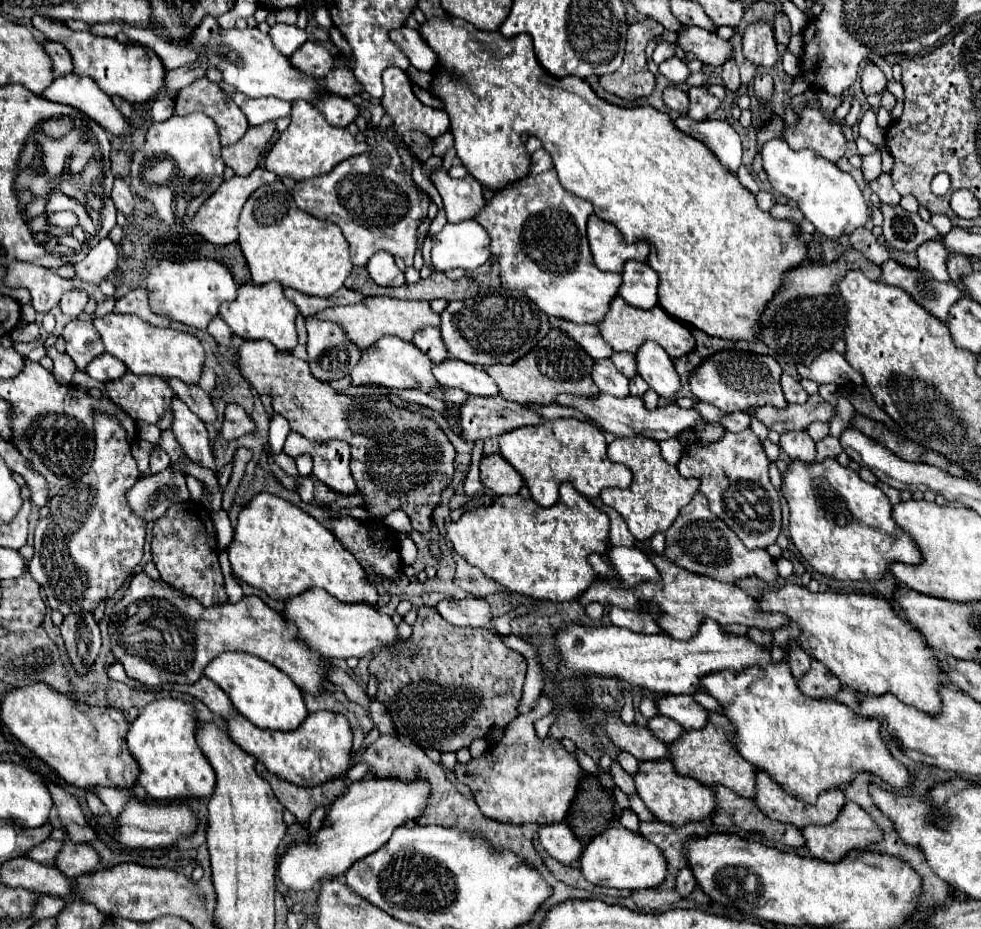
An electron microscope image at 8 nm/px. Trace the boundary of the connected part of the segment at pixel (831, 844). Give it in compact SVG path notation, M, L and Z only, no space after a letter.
M846 803L838 815L838 819L830 825L808 825L802 829L802 837L806 839L806 849L812 853L816 859L826 859L826 861L838 861L842 859L848 851L852 849L866 849L870 843L880 841L882 833L878 825L862 811L856 803Z

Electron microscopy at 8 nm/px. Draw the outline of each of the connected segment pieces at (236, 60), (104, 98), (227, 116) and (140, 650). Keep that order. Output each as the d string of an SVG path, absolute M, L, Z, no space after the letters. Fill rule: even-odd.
M206 15L202 19L202 25L198 25L192 35L182 43L184 49L192 49L198 53L198 47L204 49L204 57L210 65L214 65L222 73L222 81L232 85L236 91L248 95L248 97L278 97L284 101L304 99L314 101L318 89L326 89L330 93L336 93L340 97L358 95L362 89L358 87L352 71L348 65L328 73L324 79L314 79L298 73L296 68L290 65L288 57L280 55L276 47L270 43L270 37L266 33L260 33L256 27L248 27L244 31L238 29L220 29L216 19Z
M74 73L62 75L44 89L42 97L80 109L114 135L126 135L130 131L128 119L122 117L122 113L114 107L112 99L102 89L98 89L98 83L94 79L78 77Z
M200 79L190 87L180 89L176 103L176 115L190 115L194 111L212 117L220 129L222 145L236 143L248 129L248 121L242 111L228 99L228 95L208 79Z
M136 573L124 593L124 597L116 603L114 609L114 621L108 623L108 635L110 635L110 651L114 653L116 661L120 661L126 667L126 675L144 683L144 685L164 685L164 683L196 683L204 675L204 667L222 651L242 651L256 655L280 671L284 671L300 689L308 693L320 693L324 689L326 681L326 663L322 659L308 651L302 643L296 641L296 631L294 627L286 625L282 615L278 611L272 611L260 597L248 595L242 597L238 603L224 603L224 605L212 605L204 607L196 599L184 595L182 591L176 591L164 581L154 581L144 573ZM138 609L138 617L128 617L132 615L130 611Z

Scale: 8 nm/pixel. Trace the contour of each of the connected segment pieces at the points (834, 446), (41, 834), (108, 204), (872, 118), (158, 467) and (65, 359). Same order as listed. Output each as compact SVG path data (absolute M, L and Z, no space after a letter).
M828 435L828 437L824 437L824 439L820 439L820 441L816 443L816 451L818 451L816 459L822 461L822 459L826 459L826 457L836 457L838 453L842 453L842 447L840 447L840 441L838 441L836 437Z
M50 825L38 829L18 829L18 855L26 853L26 849L42 843L50 833Z
M107 196L103 199L104 208L102 211L102 226L97 232L96 236L99 239L106 238L109 236L110 231L116 225L117 210L112 199Z
M868 109L864 113L864 117L862 117L858 127L860 127L860 135L864 139L868 139L870 143L874 143L874 145L882 145L884 143L884 139L886 139L884 131L878 127L878 119L876 119L876 113L872 109Z
M156 445L152 449L152 455L150 455L150 471L152 473L158 473L158 471L164 471L168 465L170 465L168 453L160 445Z
M54 346L46 347L46 355L54 361L54 371L52 371L52 375L58 379L58 383L70 385L70 383L72 383L72 375L74 375L74 371L76 371L74 361L72 361L68 355L58 353Z

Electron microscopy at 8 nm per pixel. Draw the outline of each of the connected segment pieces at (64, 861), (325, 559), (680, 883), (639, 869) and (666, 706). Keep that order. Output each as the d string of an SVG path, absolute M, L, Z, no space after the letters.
M66 839L54 861L54 867L58 867L68 879L74 879L86 871L94 871L98 863L100 855L90 845L78 845Z
M258 493L254 495L240 511L232 543L228 545L228 557L232 573L242 579L244 583L264 591L272 599L288 599L294 595L300 595L306 589L320 587L328 591L332 597L336 597L342 603L368 603L374 605L378 601L378 591L374 583L368 579L366 571L358 563L358 559L346 551L340 541L314 517L298 509L296 505L270 495L270 493Z
M684 867L684 869L678 873L678 877L676 877L676 891L678 891L682 897L688 897L688 895L694 891L694 887L696 887L696 881L694 881L690 869Z
M608 827L602 835L596 835L580 853L580 871L586 881L602 887L616 889L650 889L664 881L666 877L666 859L658 847L640 833L632 833L624 827Z
M664 695L656 699L658 713L674 719L684 729L698 729L706 723L706 709L700 707L690 695Z

